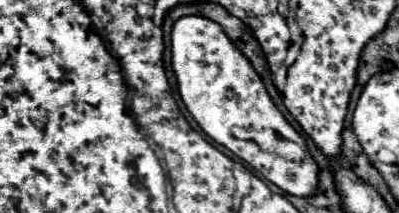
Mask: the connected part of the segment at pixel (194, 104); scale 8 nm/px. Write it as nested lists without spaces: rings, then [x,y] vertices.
[[[182,16],[180,20],[176,20],[172,28],[172,68],[188,112],[214,142],[232,150],[238,158],[248,162],[266,180],[274,182],[288,194],[310,196],[312,192],[316,192],[316,168],[308,168],[308,162],[312,162],[310,158],[304,158],[302,162],[286,162],[282,158],[274,158],[274,168],[268,168],[268,154],[260,154],[258,158],[256,152],[248,152],[246,140],[234,138],[232,126],[274,128],[282,138],[288,138],[306,148],[304,138],[286,122],[282,112],[274,106],[270,94],[264,88],[264,82],[252,68],[250,60],[234,46],[220,24],[204,16]]]

